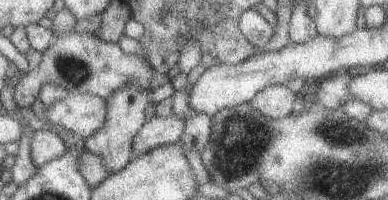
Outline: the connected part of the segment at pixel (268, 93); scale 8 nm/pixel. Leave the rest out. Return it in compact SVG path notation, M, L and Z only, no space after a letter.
M285 84L269 85L263 87L248 104L267 119L279 119L291 114L296 96Z

